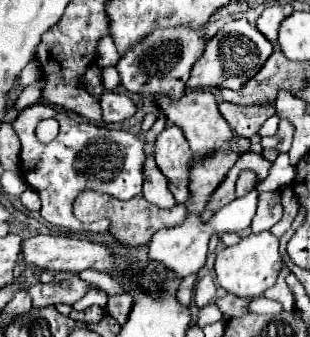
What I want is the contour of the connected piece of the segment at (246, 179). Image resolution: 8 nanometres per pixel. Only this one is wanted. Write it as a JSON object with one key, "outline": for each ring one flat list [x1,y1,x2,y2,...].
{"outline":[[242,171,240,177,238,177,238,181,236,181,236,197,246,195,254,187,254,183,256,183,254,173,252,171]]}

